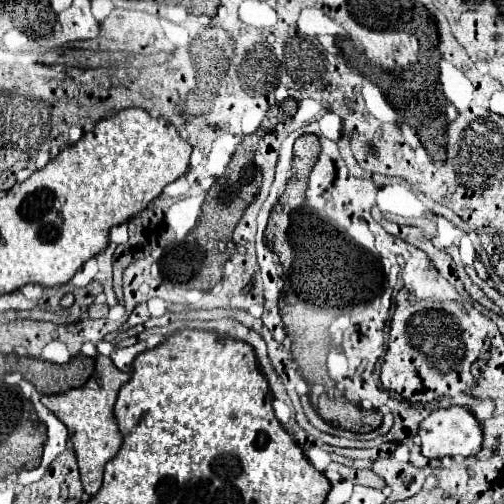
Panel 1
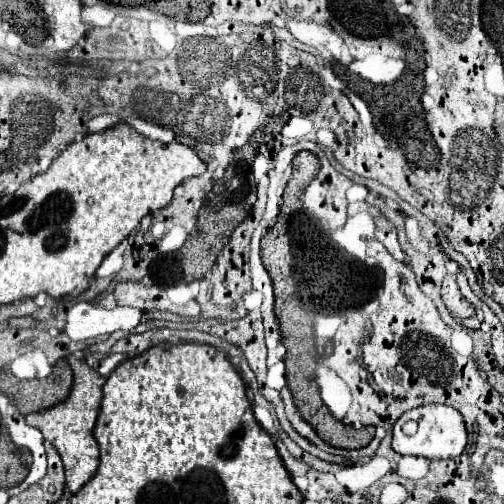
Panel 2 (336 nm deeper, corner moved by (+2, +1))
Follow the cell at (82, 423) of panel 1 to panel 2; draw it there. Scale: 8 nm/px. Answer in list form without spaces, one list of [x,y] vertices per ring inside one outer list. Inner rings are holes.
[[[67,356],[67,362],[69,362],[69,366],[73,370],[73,378],[75,378],[67,400],[63,400],[55,408],[47,408],[43,412],[25,416],[25,422],[33,428],[39,428],[43,438],[49,440],[57,448],[57,452],[63,460],[63,466],[65,466],[65,486],[75,494],[95,474],[95,470],[99,466],[99,446],[93,438],[93,426],[99,416],[99,402],[101,402],[105,378],[97,370],[87,366],[85,360]]]

